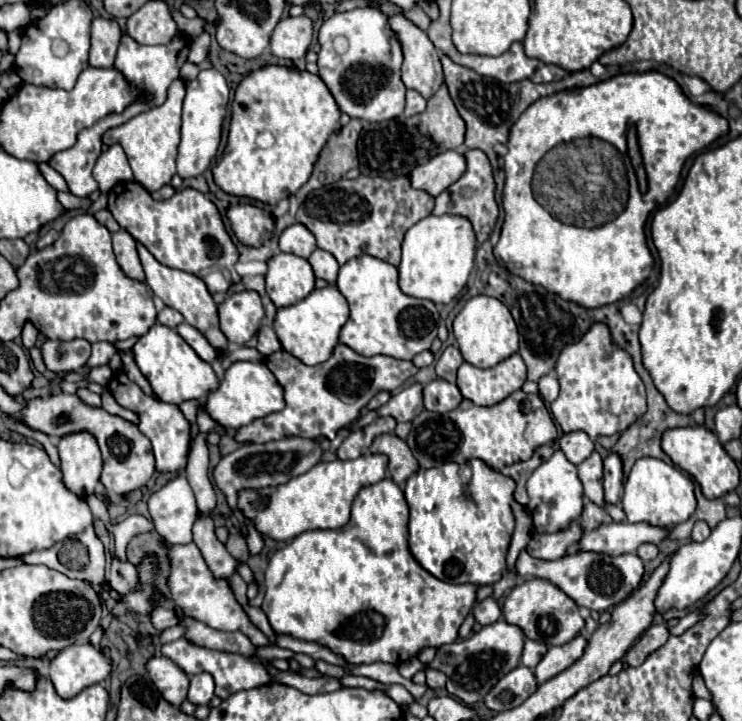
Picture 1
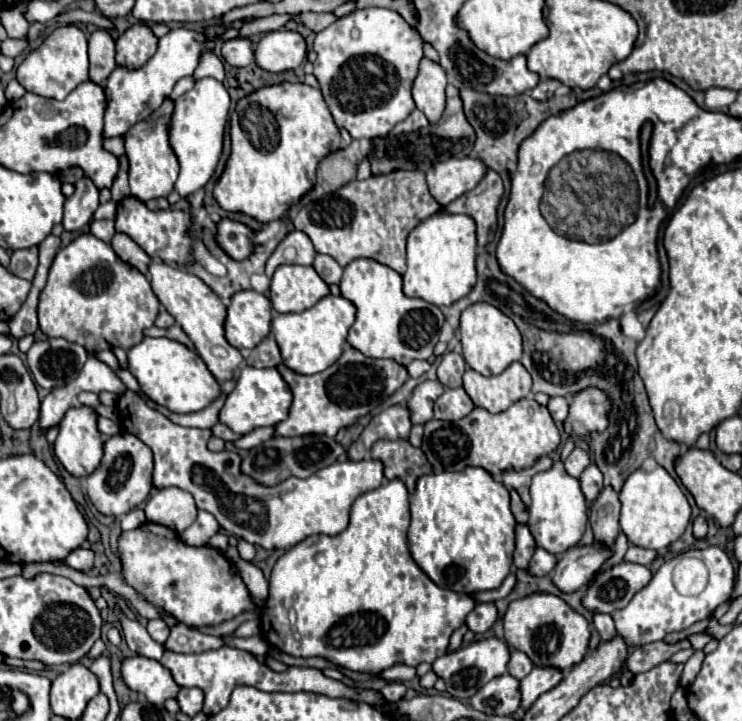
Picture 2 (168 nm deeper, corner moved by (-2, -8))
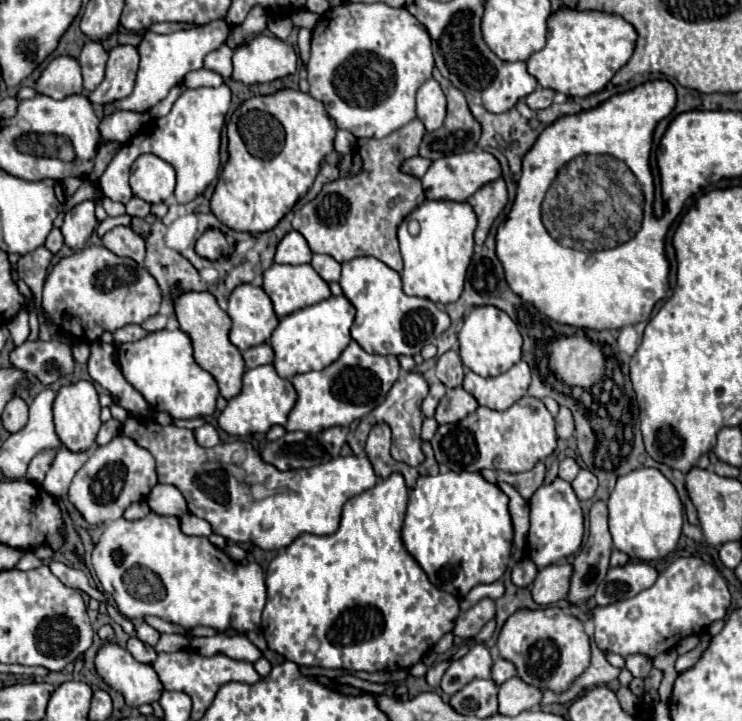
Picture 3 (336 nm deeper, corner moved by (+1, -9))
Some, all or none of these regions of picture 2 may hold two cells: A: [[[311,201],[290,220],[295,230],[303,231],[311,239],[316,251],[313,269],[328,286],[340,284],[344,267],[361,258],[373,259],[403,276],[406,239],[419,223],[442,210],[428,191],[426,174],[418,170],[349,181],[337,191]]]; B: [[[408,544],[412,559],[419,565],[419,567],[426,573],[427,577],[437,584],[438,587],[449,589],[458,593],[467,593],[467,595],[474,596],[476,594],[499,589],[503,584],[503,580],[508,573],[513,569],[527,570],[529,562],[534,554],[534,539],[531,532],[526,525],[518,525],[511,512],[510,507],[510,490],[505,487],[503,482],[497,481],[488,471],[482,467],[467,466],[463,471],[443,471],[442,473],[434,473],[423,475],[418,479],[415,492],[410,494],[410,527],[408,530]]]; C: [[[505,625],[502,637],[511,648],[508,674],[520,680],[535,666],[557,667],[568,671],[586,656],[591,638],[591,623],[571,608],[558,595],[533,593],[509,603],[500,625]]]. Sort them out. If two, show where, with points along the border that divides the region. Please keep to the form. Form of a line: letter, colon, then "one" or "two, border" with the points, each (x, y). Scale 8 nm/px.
A: two, border (316, 254), (328, 254), (343, 267)
B: two, border (516, 524), (515, 548), (512, 556), (513, 568)
C: two, border (511, 649), (520, 650), (536, 665)

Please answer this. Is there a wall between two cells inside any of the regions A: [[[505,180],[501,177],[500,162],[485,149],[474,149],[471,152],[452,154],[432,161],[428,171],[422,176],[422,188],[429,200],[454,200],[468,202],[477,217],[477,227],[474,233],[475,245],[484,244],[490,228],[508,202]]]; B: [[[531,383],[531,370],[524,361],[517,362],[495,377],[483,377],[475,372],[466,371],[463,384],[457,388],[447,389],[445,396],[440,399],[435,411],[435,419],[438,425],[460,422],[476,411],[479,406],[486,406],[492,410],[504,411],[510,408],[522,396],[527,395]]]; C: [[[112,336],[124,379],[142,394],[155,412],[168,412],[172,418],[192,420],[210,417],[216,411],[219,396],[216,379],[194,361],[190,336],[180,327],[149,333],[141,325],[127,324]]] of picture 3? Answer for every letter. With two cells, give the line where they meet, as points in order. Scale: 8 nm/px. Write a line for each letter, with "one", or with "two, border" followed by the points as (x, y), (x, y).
A: two, border (500, 177), (485, 183), (465, 200)
B: two, border (461, 384), (471, 395), (479, 405)
C: two, border (149, 333), (139, 339), (120, 343), (116, 346)

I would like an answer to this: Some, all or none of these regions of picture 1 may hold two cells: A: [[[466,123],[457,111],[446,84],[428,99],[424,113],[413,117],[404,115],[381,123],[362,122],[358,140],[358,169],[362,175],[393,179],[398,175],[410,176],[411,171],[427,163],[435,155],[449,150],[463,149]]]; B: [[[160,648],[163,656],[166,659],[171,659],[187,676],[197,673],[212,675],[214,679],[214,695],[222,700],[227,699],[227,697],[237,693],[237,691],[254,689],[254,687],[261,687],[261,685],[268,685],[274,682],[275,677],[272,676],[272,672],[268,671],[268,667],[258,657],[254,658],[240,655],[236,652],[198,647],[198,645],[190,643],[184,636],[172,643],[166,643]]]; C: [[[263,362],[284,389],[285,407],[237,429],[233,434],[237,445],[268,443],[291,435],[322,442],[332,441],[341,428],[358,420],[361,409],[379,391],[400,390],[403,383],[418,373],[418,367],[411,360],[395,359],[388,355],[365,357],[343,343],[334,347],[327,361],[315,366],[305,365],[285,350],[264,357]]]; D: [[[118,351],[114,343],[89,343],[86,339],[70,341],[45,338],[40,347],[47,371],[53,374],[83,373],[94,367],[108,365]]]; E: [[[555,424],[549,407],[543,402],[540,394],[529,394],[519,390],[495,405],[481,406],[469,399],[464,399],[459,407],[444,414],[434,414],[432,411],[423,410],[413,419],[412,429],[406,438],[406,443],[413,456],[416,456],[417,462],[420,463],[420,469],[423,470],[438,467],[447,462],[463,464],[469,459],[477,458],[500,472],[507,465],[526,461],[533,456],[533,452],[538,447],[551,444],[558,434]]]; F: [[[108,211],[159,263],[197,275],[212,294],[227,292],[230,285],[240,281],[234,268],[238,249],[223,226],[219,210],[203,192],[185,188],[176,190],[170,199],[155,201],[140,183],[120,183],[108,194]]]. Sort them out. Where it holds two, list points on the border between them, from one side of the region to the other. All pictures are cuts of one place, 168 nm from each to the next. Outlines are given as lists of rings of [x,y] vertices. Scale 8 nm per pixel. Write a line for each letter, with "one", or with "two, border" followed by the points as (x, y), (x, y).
A: one
B: one
C: one
D: two, border (92, 343), (90, 345), (90, 355), (84, 363), (87, 370)
E: one
F: one

